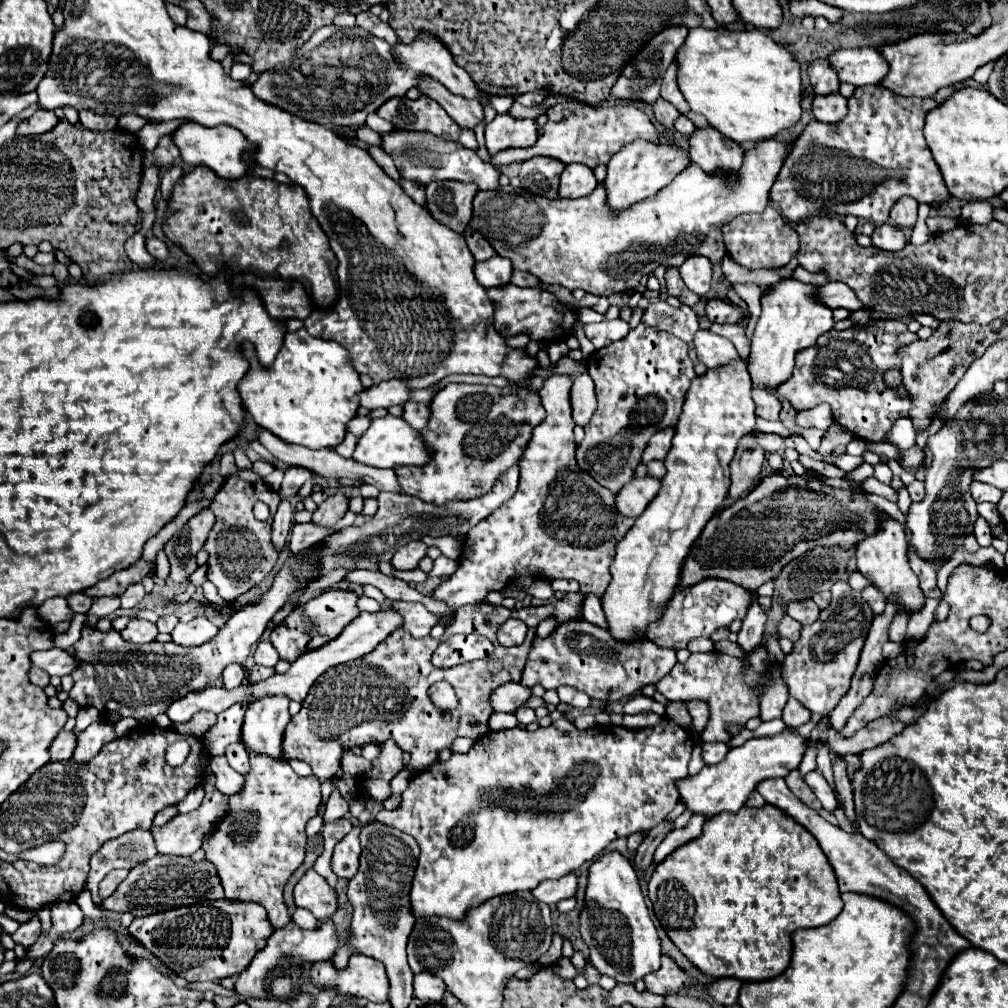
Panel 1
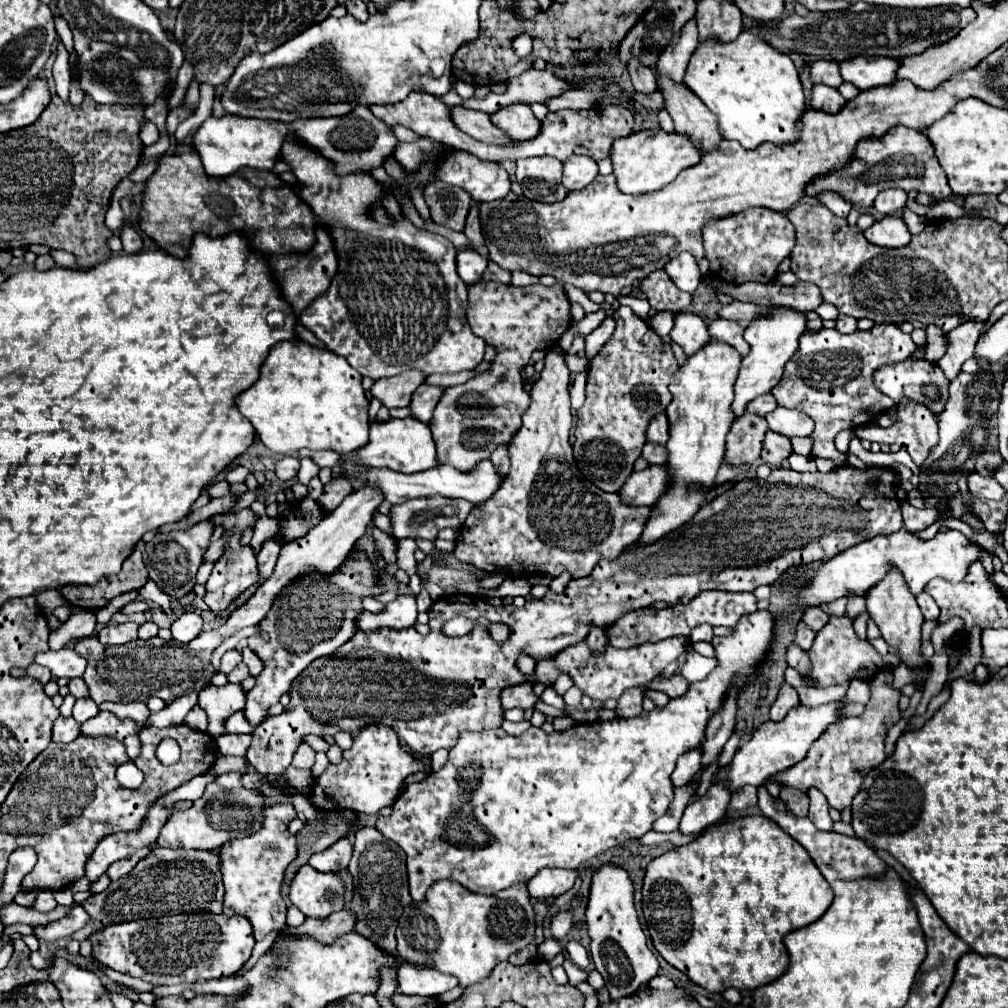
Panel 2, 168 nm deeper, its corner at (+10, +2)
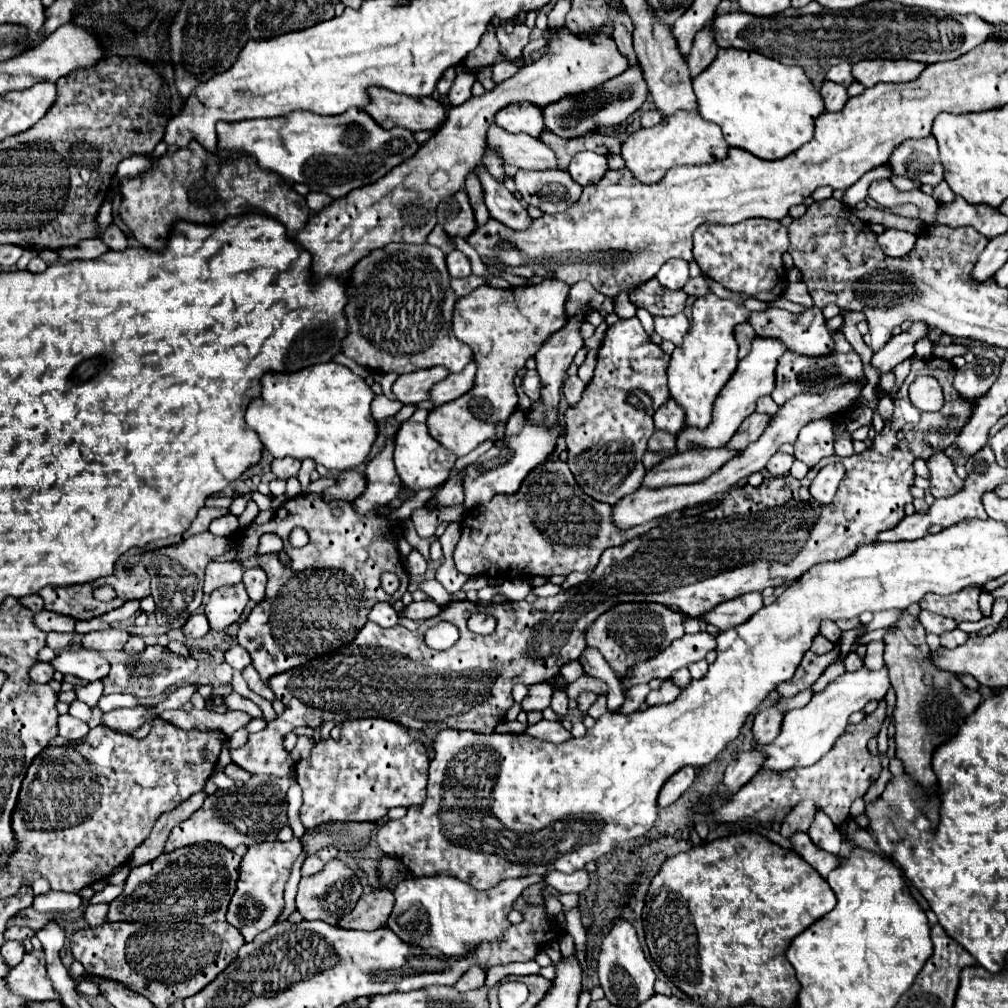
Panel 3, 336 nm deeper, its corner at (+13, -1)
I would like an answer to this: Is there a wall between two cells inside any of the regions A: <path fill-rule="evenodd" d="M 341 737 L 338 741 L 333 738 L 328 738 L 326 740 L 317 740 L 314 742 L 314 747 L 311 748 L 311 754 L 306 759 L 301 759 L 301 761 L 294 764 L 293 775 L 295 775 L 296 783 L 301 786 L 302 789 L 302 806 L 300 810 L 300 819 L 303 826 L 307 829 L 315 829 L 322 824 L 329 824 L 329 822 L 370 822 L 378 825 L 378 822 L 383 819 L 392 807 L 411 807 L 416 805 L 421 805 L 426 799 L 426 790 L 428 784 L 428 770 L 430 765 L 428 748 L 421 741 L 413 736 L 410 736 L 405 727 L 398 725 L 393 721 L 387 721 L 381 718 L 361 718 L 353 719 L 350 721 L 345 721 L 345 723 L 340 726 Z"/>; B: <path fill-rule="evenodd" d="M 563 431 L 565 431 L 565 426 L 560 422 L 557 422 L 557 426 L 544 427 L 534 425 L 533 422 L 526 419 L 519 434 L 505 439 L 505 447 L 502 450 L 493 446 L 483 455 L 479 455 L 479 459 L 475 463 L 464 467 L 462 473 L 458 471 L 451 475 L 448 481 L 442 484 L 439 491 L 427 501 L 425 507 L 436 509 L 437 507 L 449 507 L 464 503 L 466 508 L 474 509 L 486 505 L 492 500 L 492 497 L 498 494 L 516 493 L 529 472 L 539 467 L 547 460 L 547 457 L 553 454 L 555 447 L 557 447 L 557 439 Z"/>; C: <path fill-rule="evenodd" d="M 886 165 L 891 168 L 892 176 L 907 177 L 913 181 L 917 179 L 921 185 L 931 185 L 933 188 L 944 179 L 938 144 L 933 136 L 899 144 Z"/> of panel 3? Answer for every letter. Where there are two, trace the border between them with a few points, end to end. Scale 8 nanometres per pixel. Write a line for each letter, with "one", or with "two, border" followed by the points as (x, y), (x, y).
A: one
B: two, border (462, 473), (460, 483), (464, 502)
C: one

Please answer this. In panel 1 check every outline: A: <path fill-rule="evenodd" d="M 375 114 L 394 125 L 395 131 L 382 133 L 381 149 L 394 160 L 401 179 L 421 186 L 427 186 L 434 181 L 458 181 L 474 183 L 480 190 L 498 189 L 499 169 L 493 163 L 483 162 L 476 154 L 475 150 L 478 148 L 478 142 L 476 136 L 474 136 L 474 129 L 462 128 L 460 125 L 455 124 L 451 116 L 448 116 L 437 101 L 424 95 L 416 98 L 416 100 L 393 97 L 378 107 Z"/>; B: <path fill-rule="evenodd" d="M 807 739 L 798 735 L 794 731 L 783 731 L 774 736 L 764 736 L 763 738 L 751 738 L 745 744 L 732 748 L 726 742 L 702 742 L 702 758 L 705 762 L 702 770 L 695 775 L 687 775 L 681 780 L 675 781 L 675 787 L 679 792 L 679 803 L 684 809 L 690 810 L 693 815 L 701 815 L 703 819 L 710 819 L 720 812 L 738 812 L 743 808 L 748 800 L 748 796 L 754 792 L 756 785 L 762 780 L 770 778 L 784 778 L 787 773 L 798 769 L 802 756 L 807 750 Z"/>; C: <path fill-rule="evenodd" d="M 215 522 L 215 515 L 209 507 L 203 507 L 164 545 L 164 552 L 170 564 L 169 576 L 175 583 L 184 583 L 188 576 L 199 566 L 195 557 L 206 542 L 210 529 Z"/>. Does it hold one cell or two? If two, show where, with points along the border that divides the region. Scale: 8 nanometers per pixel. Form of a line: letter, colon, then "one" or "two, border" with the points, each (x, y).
A: two, border (395, 129), (429, 131), (474, 150)
B: two, border (730, 750), (718, 763), (705, 765)
C: one

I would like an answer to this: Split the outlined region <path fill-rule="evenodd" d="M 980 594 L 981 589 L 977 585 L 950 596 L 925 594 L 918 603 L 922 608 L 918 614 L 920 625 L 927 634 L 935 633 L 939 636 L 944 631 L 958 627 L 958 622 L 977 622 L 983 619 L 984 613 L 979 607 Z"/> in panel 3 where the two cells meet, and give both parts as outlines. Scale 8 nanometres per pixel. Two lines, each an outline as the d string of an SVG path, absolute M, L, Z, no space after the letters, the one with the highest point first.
M973 585L950 596L937 596L936 593L925 594L918 604L922 609L942 615L944 618L951 618L956 622L977 622L984 617L979 607L980 594L979 586Z
M926 609L920 610L918 620L927 634L935 633L935 635L938 636L944 631L949 631L958 627L958 622L955 620L951 618L944 618L944 616L929 612L929 610Z

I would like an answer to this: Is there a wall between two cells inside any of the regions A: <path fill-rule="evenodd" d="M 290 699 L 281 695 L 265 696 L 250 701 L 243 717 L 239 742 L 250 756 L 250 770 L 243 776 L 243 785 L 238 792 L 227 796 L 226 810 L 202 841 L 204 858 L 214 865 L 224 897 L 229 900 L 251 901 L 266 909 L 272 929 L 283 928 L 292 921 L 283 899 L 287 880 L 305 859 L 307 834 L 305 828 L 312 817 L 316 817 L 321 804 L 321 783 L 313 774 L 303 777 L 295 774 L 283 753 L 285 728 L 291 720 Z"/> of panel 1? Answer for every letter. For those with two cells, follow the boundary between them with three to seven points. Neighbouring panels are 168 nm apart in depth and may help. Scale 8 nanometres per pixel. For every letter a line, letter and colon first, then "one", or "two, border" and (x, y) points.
A: two, border (249, 753), (264, 754), (276, 760), (285, 760)

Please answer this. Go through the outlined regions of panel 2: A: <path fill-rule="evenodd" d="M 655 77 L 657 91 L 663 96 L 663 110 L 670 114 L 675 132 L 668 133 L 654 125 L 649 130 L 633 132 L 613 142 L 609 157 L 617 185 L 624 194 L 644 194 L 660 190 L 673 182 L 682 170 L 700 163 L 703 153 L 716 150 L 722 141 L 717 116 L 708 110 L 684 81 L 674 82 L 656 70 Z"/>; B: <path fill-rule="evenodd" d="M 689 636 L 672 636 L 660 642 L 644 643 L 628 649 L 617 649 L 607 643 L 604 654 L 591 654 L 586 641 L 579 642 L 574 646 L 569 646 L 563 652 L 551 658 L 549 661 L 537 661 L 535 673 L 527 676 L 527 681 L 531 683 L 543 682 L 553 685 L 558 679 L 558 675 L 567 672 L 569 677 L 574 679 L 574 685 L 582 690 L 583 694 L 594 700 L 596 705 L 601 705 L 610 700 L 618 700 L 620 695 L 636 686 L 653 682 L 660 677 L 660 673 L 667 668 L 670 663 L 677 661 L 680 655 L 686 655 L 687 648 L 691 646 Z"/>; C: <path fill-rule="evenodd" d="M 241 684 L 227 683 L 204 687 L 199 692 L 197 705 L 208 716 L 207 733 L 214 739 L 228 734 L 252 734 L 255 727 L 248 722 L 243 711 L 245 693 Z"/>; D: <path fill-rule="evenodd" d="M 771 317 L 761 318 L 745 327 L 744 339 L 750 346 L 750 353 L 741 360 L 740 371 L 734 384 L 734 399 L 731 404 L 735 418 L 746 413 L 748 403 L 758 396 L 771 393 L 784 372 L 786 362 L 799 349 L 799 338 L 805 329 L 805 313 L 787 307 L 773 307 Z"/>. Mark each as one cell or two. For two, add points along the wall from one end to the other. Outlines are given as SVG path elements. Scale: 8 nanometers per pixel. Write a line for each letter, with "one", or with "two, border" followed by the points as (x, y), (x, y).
A: two, border (675, 131), (684, 133), (703, 152)
B: one
C: two, border (242, 711), (236, 711), (225, 721), (225, 732)
D: one

